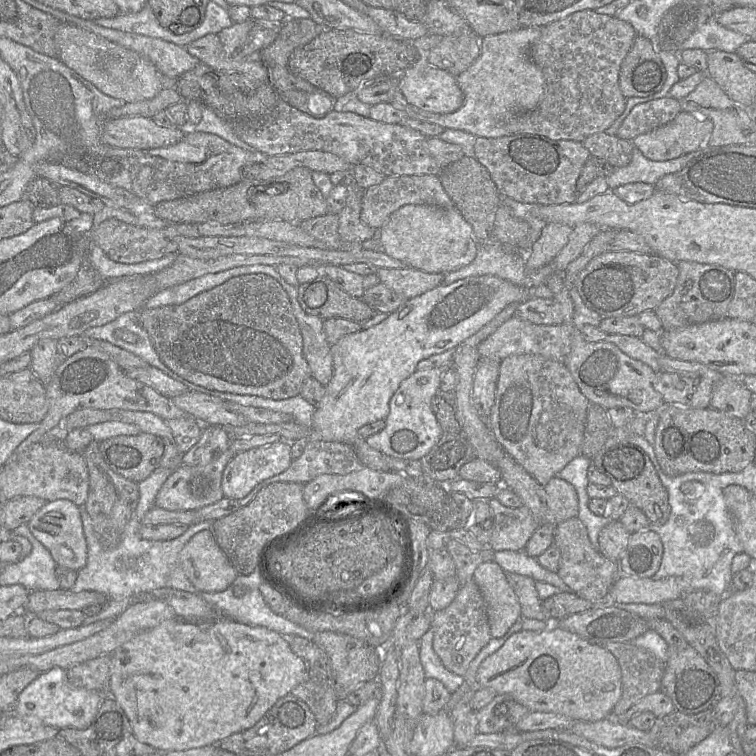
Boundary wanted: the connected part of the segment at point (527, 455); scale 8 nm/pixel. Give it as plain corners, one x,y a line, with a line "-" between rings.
517,354
500,362
490,430
506,453
541,486
581,455
589,401
564,363
537,354

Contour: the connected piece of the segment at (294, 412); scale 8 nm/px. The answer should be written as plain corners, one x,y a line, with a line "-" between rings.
212,390
207,395
218,397
224,401
231,401
243,406
265,408
275,412
290,414
298,424
311,427
312,417
316,408
300,395
283,399
273,400
260,396
240,395
228,392

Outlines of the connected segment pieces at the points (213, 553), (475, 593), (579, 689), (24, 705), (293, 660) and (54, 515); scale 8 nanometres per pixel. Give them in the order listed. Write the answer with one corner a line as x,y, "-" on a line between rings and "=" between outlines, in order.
211,530
196,533
181,550
179,561
189,581
203,592
222,592
238,575
=
474,580
462,584
459,591
446,608
431,612
433,648
442,664
452,673
465,675
470,663
493,638
487,615
485,600
=
552,625
542,632
520,630
511,635
499,650
480,664
476,685
491,688
497,694
511,695
530,712
553,712
586,722
609,717
622,693
621,670
615,656
603,646
589,642
558,625
=
60,667
41,672
19,694
14,713
23,718
37,718
44,724
62,728
86,729
95,718
104,695
71,685
66,670
=
226,616
211,619
182,619
176,617
145,630
118,647
112,654
109,695
128,717
133,735
142,743
148,744
156,751
183,751
207,745
217,745
222,739
254,726
264,714
291,690
305,680
306,665
290,648
287,638
262,626
250,626
237,622
=
67,499
46,502
28,523
33,536
51,553
55,563
79,571
87,562
87,544
79,507

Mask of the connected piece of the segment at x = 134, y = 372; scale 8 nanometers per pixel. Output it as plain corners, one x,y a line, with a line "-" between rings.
152,366
125,370
125,374
129,378
142,382
171,399
189,392
189,389
183,383
172,379
159,369

